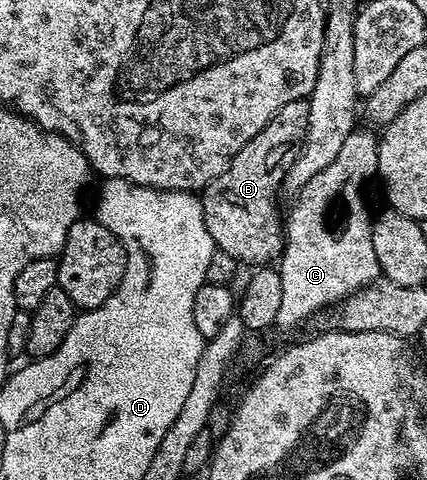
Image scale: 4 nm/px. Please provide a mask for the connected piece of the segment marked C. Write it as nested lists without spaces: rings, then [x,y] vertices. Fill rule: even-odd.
[[[363,127],[346,138],[330,166],[295,193],[296,205],[286,216],[284,251],[278,261],[282,307],[278,309],[277,329],[296,328],[315,312],[323,313],[327,304],[339,305],[360,288],[381,279],[372,237],[374,216],[368,213],[368,196],[364,193],[377,175],[380,142],[375,131]]]

